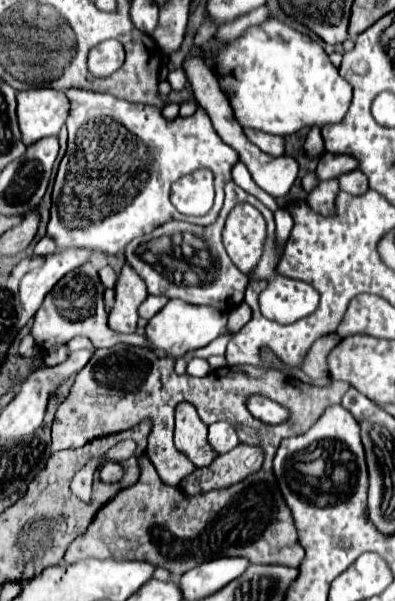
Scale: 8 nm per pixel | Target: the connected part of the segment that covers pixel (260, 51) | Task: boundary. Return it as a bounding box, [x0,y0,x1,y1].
[214,20,352,136]

